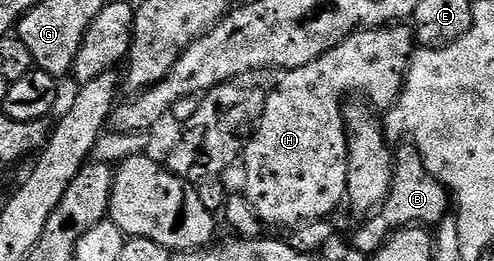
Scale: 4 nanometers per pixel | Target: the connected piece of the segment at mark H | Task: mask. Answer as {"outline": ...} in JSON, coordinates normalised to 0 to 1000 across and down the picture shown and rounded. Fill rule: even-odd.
{"outline":[[[832,103],[731,107],[676,176],[676,192],[636,222],[636,238],[619,238],[619,253],[593,261],[569,287],[575,295],[561,314],[559,341],[532,387],[522,471],[490,602],[490,736],[528,851],[536,862],[561,858],[567,874],[591,874],[597,858],[615,866],[634,843],[664,843],[670,812],[688,778],[698,778],[704,743],[704,494],[696,483],[696,364],[702,352],[731,352],[739,368],[731,372],[747,402],[769,421],[791,414],[818,341],[836,195]]]}

